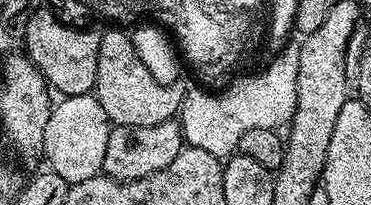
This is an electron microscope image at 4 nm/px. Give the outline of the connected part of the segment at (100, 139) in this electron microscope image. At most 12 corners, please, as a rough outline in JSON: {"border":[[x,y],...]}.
{"border":[[93,93],[63,97],[43,138],[70,186],[99,175],[111,120]]}

